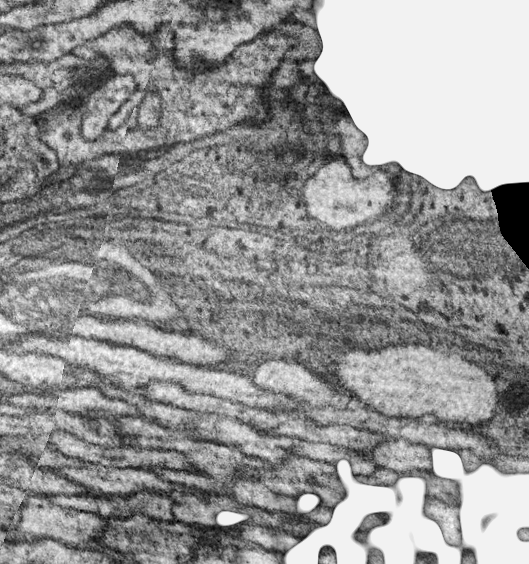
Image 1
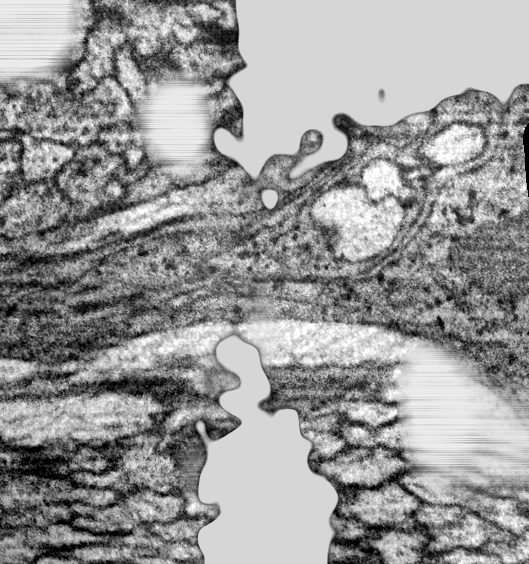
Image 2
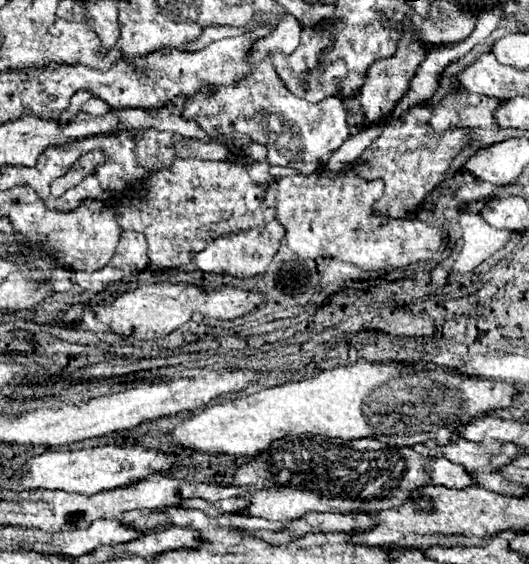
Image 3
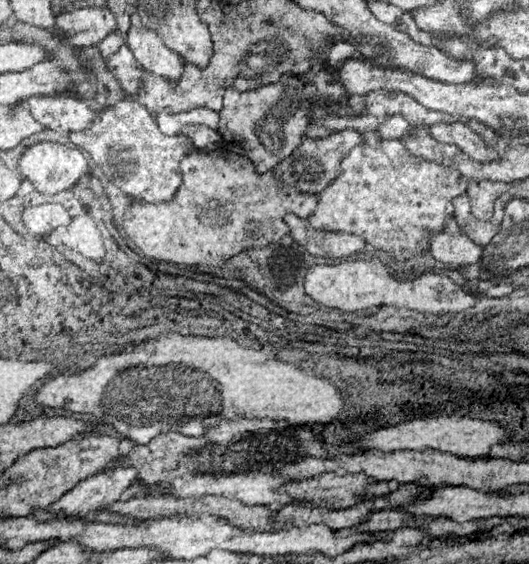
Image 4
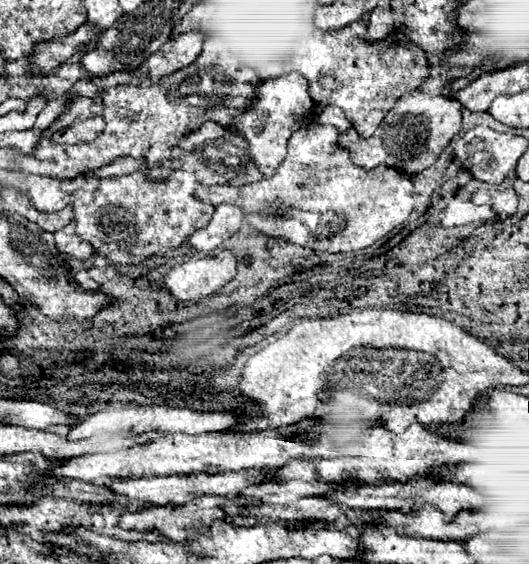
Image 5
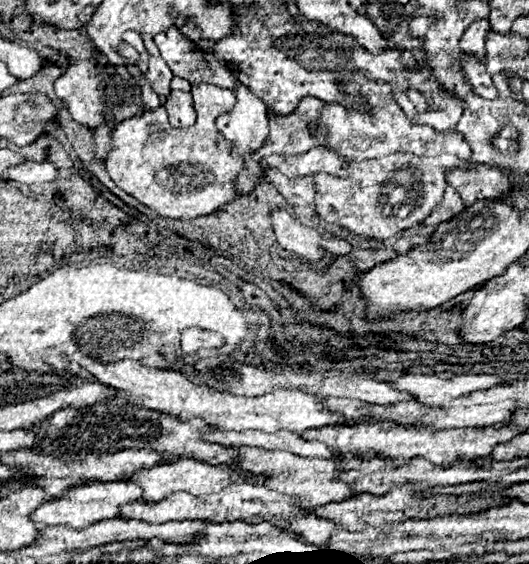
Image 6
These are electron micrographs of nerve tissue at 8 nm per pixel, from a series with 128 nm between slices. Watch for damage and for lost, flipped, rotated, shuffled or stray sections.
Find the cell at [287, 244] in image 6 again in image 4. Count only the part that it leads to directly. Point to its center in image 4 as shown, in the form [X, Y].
[355, 286]

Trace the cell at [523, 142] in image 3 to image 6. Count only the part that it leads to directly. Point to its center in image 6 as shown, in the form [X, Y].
[20, 119]

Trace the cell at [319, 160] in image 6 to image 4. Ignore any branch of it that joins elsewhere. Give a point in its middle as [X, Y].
[223, 207]

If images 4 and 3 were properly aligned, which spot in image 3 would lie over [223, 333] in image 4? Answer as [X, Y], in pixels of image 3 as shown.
[356, 347]

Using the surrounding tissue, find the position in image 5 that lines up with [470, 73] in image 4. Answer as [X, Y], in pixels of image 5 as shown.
[55, 61]

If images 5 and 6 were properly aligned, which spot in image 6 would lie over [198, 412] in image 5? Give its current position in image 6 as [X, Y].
[316, 374]

